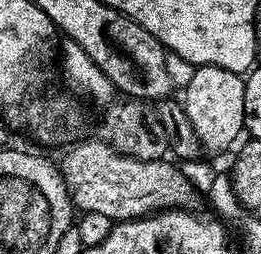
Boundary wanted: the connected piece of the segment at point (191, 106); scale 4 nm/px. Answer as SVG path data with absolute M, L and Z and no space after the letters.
M198 66L191 82L183 90L183 105L187 112L187 120L191 120L191 128L195 128L195 136L202 147L209 150L225 150L245 130L245 78L235 72L227 72L227 68L218 66Z

